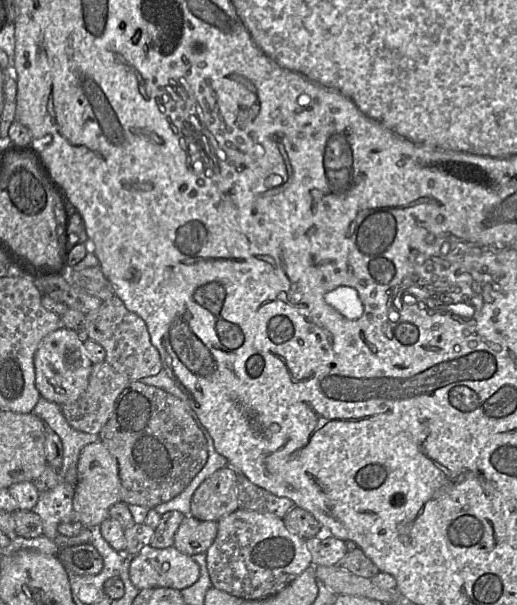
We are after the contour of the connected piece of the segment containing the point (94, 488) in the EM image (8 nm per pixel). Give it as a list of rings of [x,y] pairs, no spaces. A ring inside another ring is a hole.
[[[100,441],[86,445],[78,458],[77,483],[72,499],[74,517],[79,520],[84,528],[101,525],[109,518],[110,508],[121,501],[120,478],[116,459]]]

